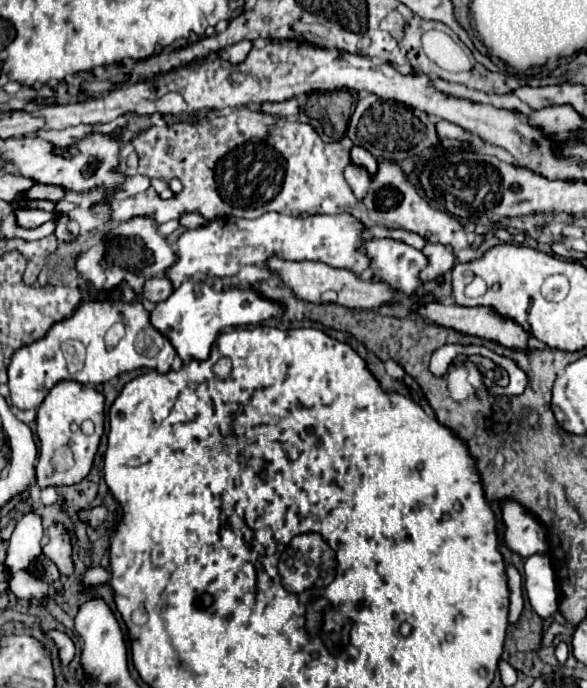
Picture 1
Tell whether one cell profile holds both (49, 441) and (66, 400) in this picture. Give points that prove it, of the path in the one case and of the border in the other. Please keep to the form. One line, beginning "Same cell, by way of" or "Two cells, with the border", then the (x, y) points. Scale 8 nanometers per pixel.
Same cell, by way of (55, 428)

